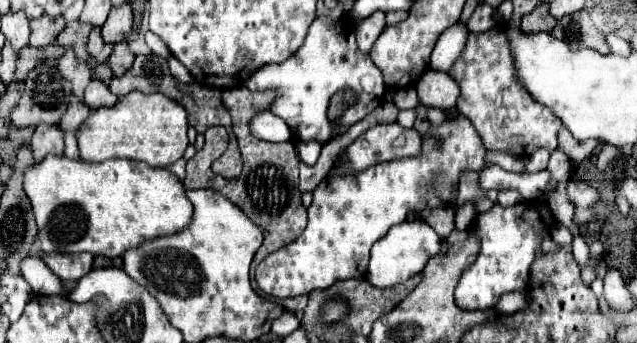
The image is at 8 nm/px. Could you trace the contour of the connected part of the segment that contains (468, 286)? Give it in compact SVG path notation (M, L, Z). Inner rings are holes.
M527 204L517 206L493 206L493 210L477 216L475 234L479 236L479 254L475 262L461 274L455 288L455 302L461 310L487 310L493 308L497 298L507 292L523 292L529 282L529 268L541 246L541 226L525 220Z

